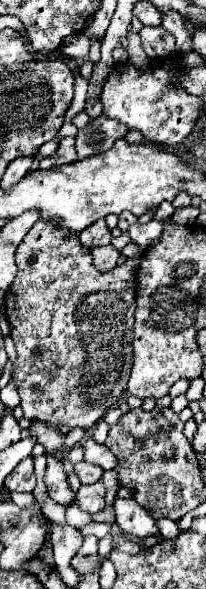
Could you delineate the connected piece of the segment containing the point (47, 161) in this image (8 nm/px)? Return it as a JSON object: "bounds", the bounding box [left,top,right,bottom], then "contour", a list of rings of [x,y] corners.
{"bounds":[40,136,78,170],"contour":[[[68,136],[68,138],[62,138],[60,140],[60,148],[52,156],[40,160],[40,170],[54,168],[58,164],[72,164],[74,160],[78,160],[76,158],[76,150],[74,150],[74,138]]]}

